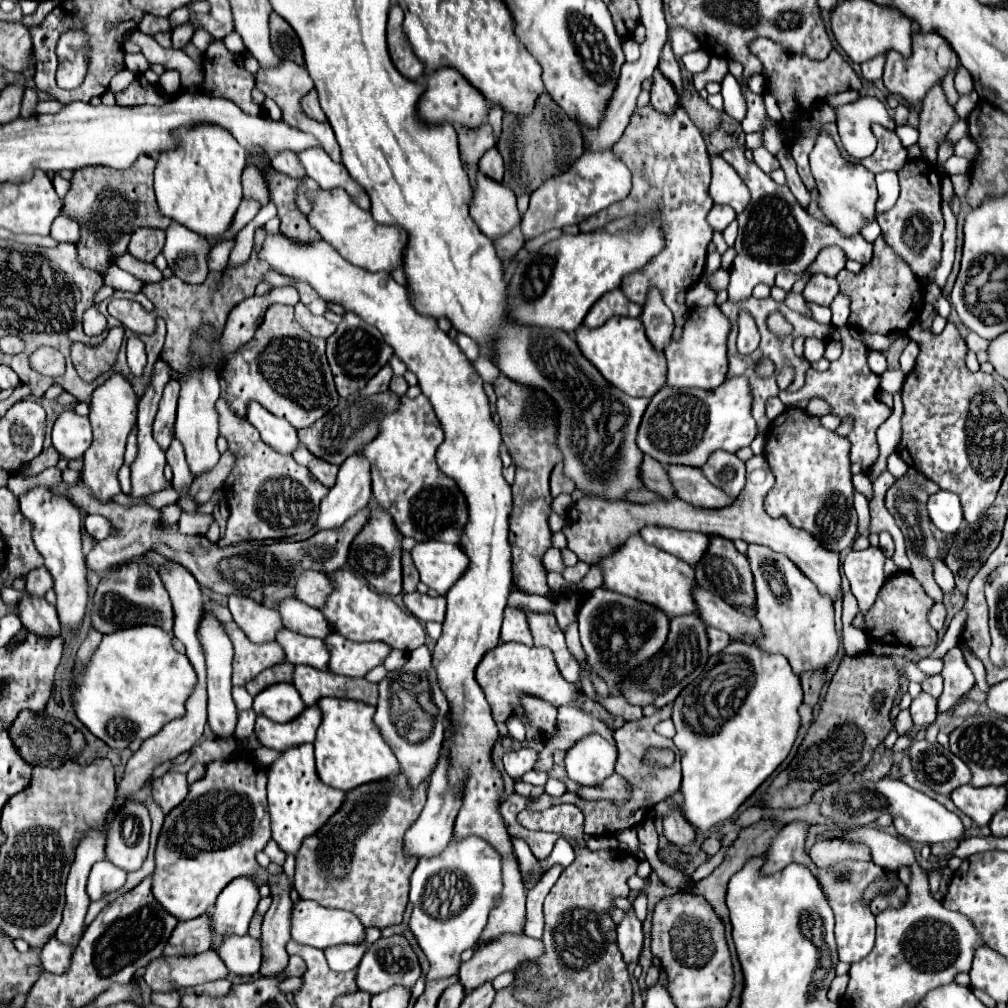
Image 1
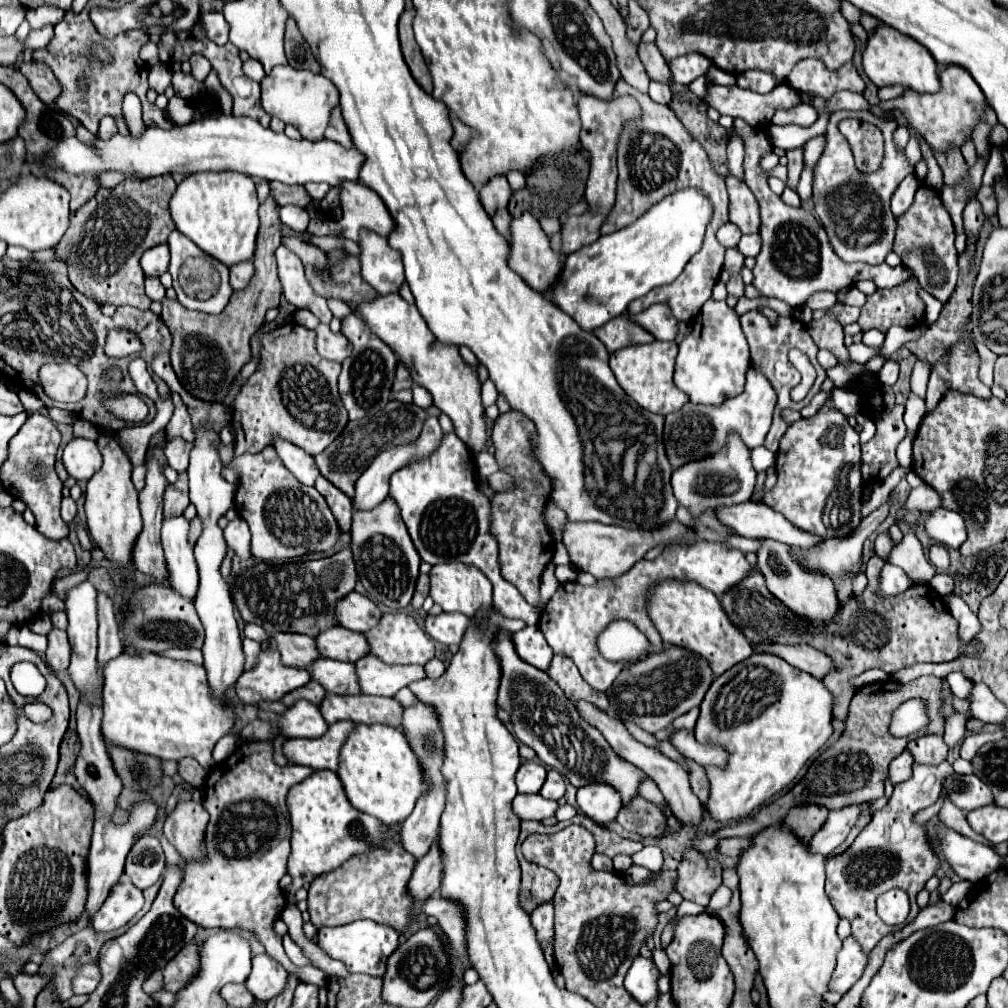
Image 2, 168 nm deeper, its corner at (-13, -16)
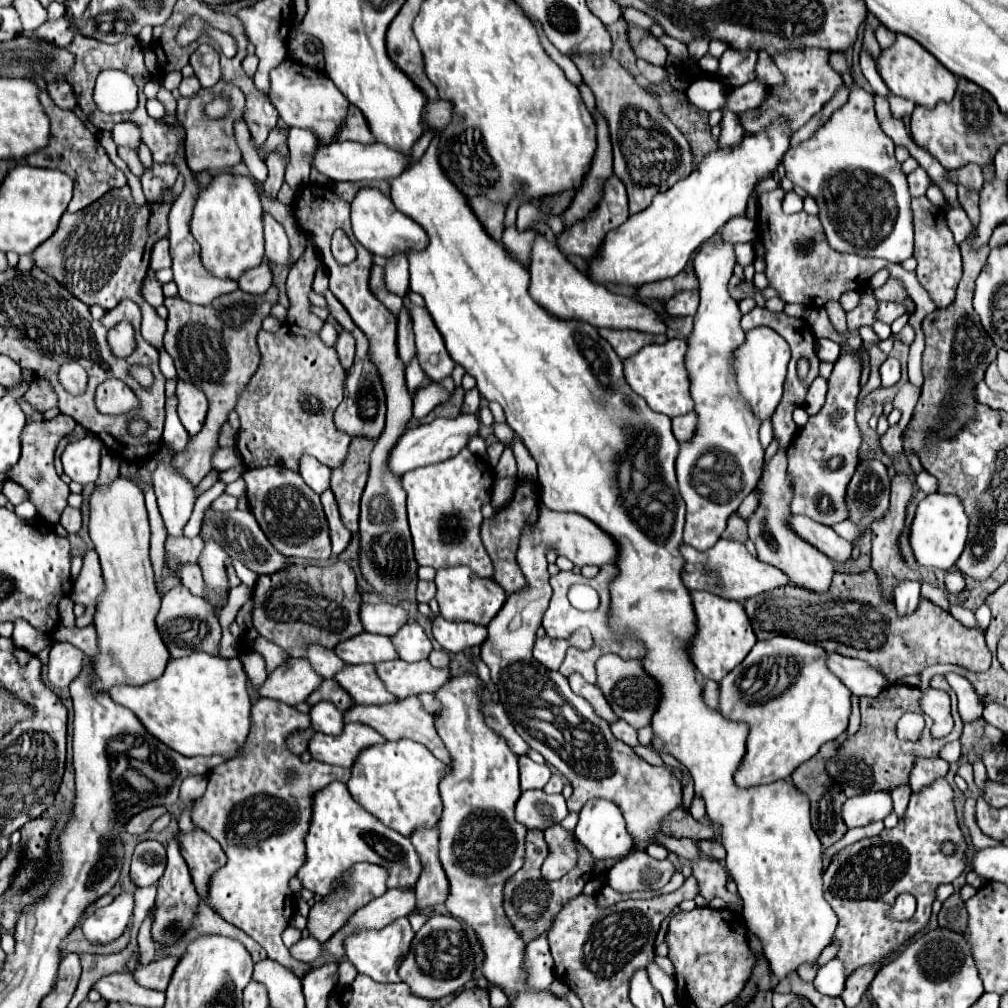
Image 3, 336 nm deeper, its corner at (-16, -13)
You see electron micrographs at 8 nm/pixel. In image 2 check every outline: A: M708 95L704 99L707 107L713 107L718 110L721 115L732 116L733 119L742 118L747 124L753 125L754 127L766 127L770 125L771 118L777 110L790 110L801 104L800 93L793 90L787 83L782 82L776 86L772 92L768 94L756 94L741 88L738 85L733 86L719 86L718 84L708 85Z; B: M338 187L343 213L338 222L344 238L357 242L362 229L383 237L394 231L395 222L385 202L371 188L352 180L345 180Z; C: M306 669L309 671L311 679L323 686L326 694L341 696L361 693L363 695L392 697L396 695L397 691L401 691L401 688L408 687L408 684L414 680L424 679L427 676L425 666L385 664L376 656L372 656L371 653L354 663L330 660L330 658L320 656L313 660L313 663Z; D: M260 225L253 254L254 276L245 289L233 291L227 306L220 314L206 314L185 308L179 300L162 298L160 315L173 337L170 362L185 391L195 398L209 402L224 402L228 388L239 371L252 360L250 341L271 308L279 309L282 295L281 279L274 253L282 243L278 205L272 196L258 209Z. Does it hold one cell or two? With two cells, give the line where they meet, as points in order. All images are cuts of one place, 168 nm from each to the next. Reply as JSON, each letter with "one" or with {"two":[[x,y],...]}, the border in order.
{"A":"one","B":"one","C":{"two":[[354,663],[357,678],[360,692]]},"D":"one"}

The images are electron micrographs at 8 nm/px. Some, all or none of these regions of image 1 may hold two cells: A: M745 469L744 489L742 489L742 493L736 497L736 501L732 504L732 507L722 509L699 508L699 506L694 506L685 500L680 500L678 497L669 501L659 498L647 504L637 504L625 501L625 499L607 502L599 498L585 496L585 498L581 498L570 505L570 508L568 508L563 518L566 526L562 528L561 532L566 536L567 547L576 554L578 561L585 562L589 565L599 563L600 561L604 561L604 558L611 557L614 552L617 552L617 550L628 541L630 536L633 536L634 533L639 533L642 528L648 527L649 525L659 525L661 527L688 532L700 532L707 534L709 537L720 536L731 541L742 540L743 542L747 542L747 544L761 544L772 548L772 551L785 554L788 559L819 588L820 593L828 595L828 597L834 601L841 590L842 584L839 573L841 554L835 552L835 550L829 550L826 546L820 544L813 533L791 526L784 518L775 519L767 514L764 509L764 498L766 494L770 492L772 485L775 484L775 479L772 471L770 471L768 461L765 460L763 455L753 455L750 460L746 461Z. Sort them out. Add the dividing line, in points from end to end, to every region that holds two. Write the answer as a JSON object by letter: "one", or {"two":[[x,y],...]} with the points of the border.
{"A":"one"}

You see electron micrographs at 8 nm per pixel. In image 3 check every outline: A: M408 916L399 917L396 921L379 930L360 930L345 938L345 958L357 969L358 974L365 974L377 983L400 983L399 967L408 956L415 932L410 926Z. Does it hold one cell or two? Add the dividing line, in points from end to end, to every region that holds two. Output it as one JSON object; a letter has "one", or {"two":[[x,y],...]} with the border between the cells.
{"A":"one"}

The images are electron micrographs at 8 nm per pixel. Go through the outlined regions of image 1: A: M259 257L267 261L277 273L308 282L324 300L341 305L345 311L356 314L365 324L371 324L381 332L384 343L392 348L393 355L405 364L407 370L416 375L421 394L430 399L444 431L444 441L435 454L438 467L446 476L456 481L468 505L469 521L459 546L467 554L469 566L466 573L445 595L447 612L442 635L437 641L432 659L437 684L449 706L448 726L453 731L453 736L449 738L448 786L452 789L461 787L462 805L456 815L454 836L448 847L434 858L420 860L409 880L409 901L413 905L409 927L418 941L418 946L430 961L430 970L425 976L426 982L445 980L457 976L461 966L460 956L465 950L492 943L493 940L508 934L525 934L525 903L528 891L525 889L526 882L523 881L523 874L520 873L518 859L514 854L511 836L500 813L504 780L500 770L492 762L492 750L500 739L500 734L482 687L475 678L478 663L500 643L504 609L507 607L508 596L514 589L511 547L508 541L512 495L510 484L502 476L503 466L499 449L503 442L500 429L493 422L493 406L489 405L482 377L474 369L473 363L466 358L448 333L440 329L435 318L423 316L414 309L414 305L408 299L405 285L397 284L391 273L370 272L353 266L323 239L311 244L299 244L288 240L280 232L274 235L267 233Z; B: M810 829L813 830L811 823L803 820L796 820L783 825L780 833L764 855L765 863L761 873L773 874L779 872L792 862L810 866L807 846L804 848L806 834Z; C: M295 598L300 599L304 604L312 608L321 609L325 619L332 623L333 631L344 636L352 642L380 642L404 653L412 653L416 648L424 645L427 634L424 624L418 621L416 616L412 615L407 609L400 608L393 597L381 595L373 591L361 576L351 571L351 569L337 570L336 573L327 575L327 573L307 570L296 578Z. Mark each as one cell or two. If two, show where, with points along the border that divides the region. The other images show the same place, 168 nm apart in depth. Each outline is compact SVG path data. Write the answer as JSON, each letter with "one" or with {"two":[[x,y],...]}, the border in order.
{"A":{"two":[[454,836],[480,837],[501,859],[502,888],[488,912],[478,944]]},"B":"one","C":{"two":[[329,575],[333,588],[327,596],[325,604],[320,608]]}}

